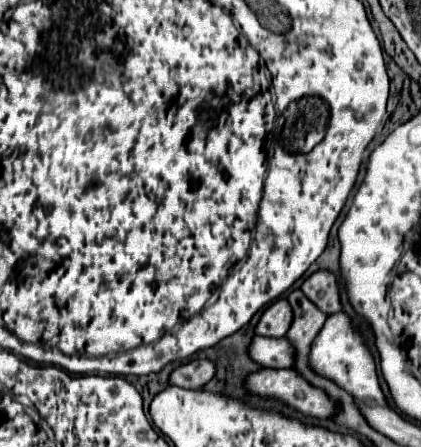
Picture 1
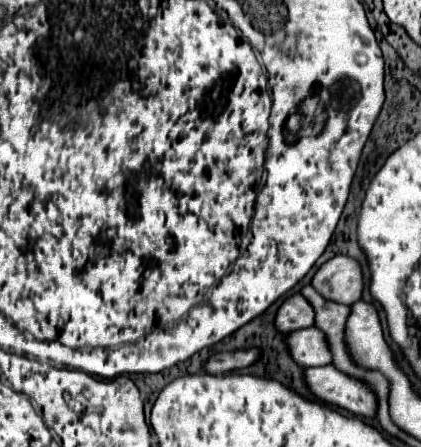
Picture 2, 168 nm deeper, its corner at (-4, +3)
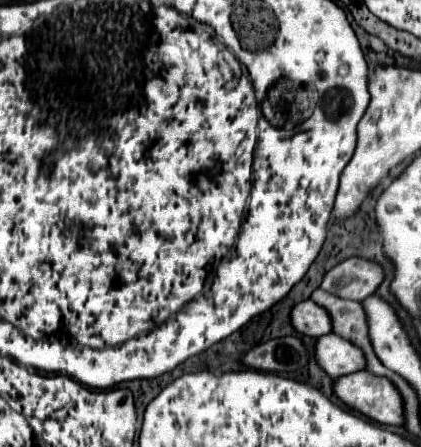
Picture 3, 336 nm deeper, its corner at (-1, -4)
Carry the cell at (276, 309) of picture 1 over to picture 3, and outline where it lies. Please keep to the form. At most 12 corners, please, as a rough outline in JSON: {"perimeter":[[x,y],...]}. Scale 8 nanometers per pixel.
{"perimeter":[[311,299],[291,309],[291,325],[309,337],[331,331],[329,313]]}

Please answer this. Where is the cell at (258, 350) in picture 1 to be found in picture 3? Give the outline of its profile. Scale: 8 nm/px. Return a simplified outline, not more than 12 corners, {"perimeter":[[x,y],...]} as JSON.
{"perimeter":[[335,333],[315,341],[331,379],[365,369],[361,349]]}

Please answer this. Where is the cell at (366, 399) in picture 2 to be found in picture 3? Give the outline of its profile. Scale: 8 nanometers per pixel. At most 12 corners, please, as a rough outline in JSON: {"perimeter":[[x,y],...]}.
{"perimeter":[[369,371],[333,381],[353,411],[381,423],[403,423],[395,385]]}

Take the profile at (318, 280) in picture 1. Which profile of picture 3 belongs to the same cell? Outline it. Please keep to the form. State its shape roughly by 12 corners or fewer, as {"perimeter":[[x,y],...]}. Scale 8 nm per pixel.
{"perimeter":[[349,257],[329,269],[321,287],[363,301],[383,281],[383,269]]}

